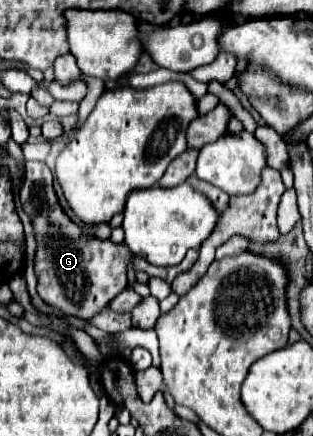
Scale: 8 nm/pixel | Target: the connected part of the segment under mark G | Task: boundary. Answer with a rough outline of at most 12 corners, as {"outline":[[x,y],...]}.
{"outline":[[27,161],[19,203],[37,239],[37,293],[89,321],[127,287],[129,261],[171,283],[125,245],[81,239],[53,173]]}

